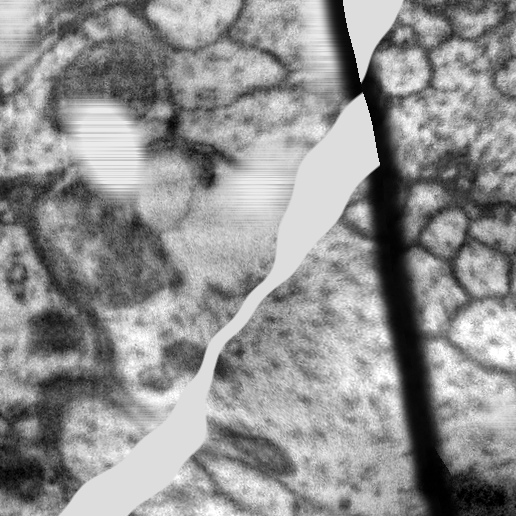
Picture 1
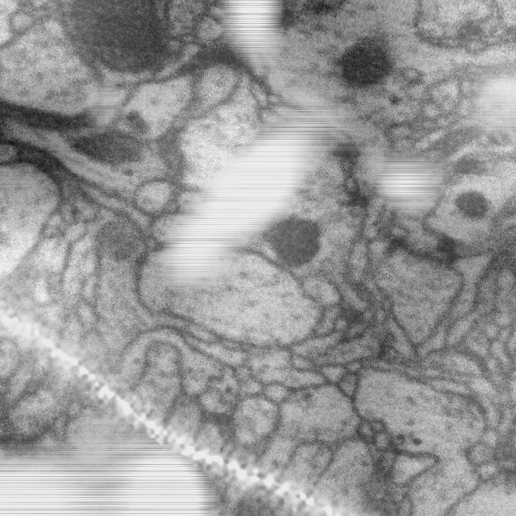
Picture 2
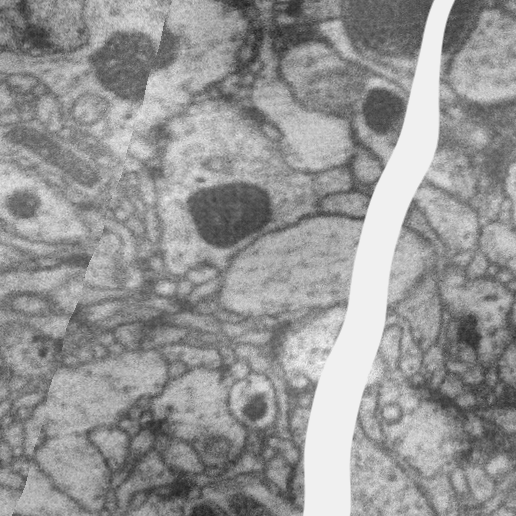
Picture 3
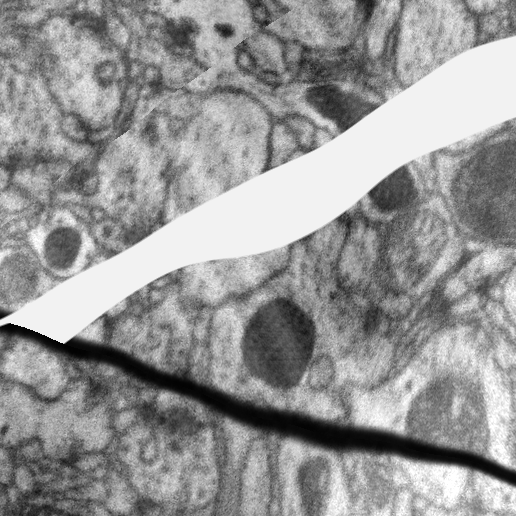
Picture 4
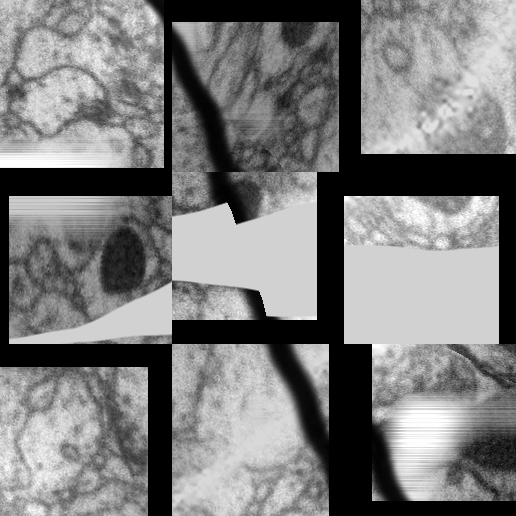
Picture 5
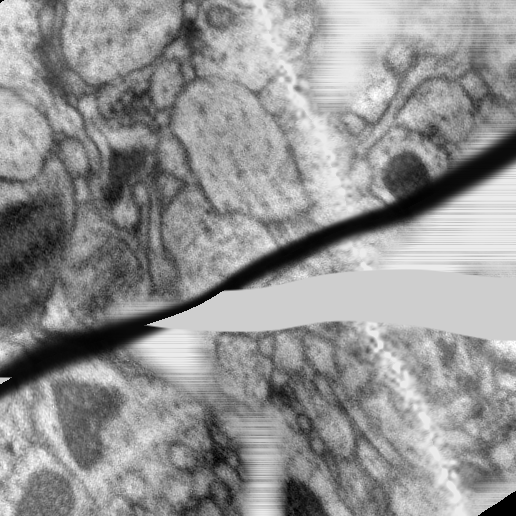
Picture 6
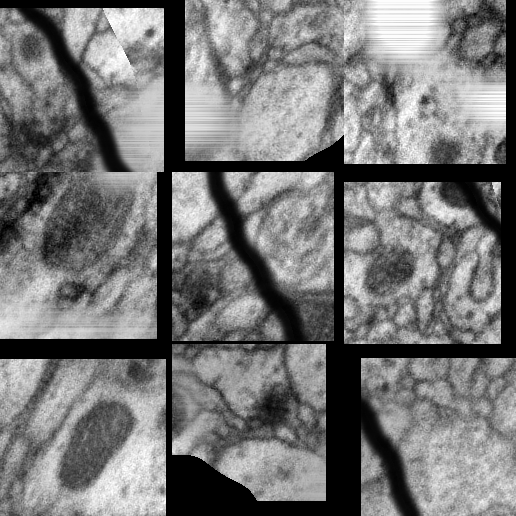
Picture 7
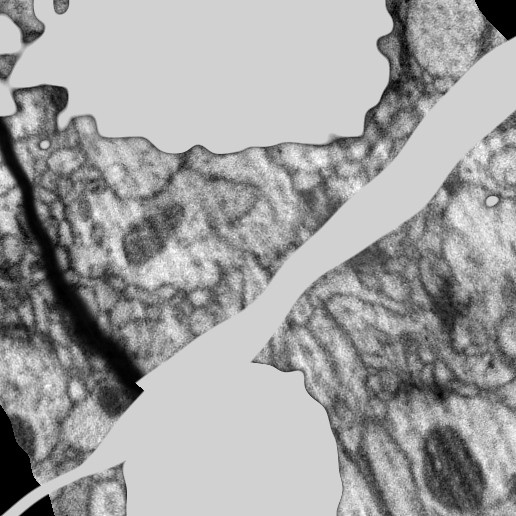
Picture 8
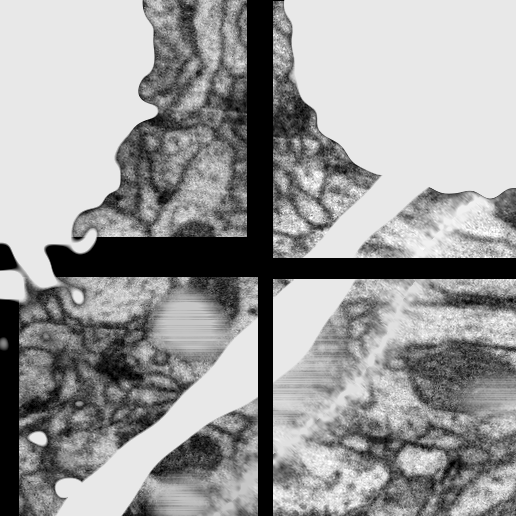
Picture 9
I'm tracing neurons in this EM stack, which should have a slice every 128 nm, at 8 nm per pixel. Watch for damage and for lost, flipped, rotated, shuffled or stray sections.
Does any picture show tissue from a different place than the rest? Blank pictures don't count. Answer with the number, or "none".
1

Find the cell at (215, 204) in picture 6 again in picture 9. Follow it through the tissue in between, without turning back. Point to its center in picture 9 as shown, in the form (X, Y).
(116, 287)

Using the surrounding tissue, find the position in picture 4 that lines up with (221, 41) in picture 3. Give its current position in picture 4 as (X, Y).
(441, 348)

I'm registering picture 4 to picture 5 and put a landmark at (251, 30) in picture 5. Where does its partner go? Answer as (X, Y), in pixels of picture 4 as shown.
(266, 497)

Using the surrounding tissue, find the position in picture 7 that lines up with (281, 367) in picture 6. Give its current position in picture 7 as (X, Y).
(506, 365)

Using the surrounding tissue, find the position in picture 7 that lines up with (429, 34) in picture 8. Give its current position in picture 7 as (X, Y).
(261, 113)

